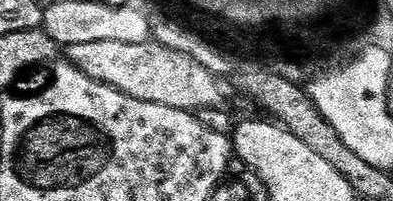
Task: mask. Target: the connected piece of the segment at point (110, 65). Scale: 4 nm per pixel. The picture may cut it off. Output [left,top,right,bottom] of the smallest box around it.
[67,41,229,113]

